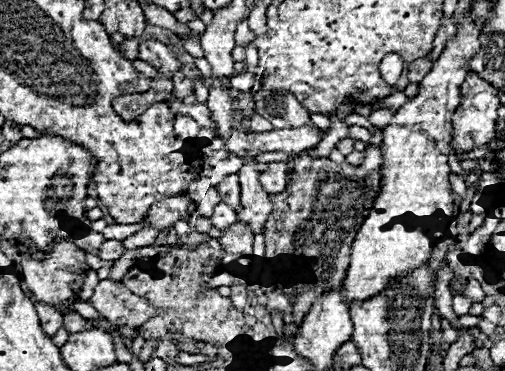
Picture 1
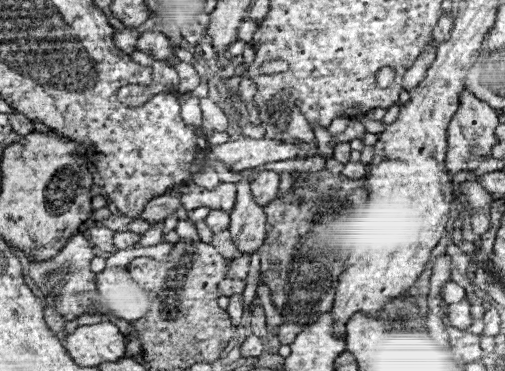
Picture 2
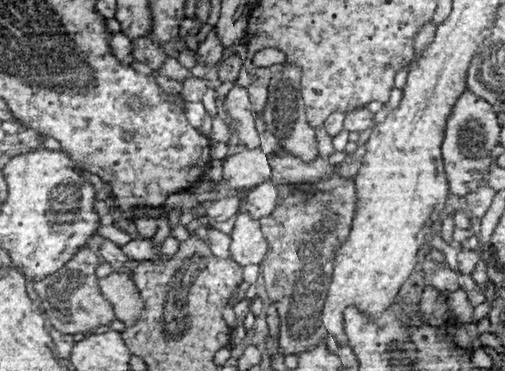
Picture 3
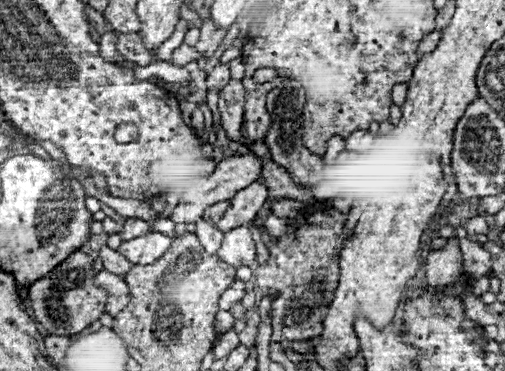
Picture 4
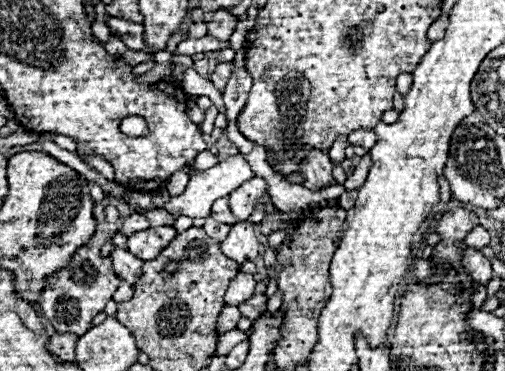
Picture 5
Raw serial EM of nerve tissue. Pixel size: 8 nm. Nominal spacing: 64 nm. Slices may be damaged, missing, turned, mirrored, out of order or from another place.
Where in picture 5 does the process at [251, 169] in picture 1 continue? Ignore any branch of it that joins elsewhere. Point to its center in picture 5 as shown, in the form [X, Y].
[242, 245]

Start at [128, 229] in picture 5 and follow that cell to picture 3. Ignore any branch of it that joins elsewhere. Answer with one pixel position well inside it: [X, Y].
[146, 226]

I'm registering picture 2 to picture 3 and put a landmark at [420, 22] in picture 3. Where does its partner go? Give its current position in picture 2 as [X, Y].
[423, 31]

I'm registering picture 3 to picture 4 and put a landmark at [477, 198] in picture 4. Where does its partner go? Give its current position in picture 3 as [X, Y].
[469, 197]

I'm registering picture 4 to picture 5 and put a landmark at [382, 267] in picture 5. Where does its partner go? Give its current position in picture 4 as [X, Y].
[387, 259]

